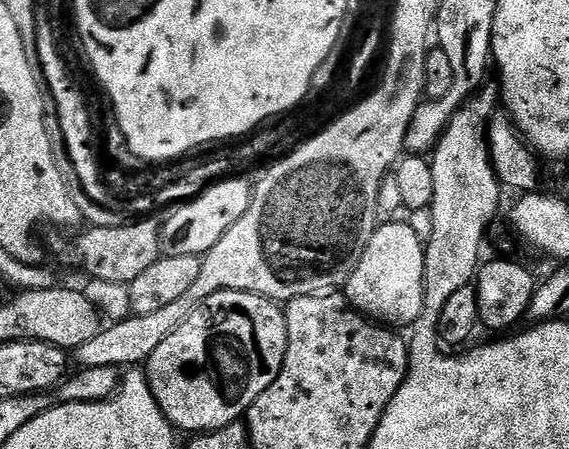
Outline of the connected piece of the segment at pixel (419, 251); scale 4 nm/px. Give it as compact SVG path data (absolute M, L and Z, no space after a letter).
M386 221L374 230L360 265L346 282L344 294L355 311L382 325L409 328L420 317L424 306L424 261L426 249L423 236L418 236L406 223Z

